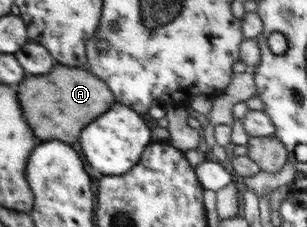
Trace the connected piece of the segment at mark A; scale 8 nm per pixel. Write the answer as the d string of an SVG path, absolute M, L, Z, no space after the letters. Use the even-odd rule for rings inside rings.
M54 66L54 70L44 76L27 74L20 84L20 104L24 106L24 114L28 114L28 124L36 130L36 136L42 140L78 142L80 130L90 124L88 120L98 118L117 102L114 92L102 80L88 68L80 70L68 66Z

